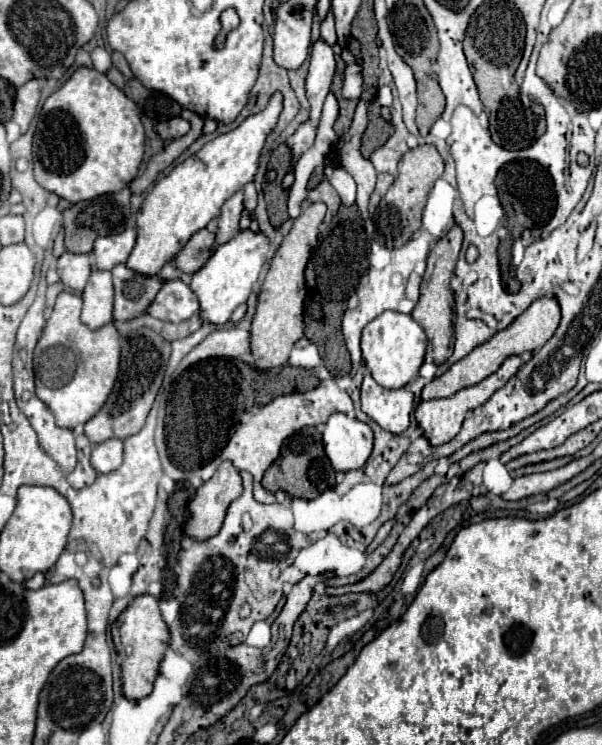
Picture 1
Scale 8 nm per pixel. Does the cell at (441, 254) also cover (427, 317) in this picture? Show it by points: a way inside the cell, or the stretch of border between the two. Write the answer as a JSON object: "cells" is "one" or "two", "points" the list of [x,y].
{"cells":"one","points":[[435,287]]}

